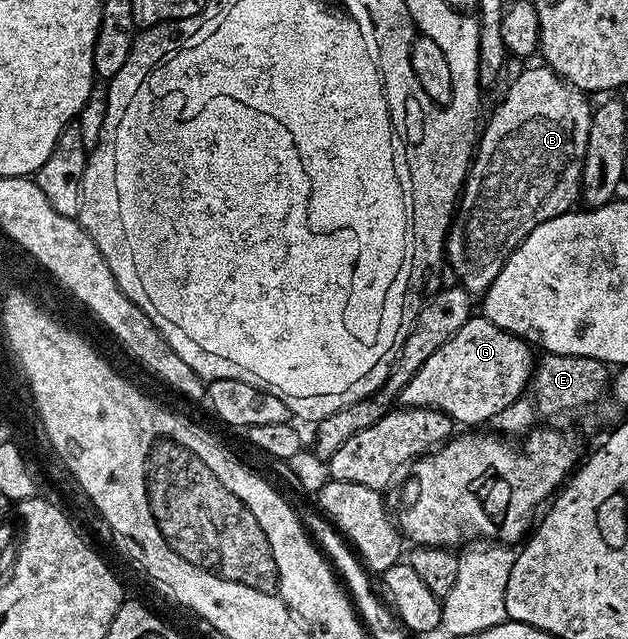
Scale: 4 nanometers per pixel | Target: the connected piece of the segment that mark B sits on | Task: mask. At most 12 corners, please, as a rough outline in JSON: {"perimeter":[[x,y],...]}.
{"perimeter":[[524,69],[483,126],[446,238],[482,295],[582,197],[593,106]]}

